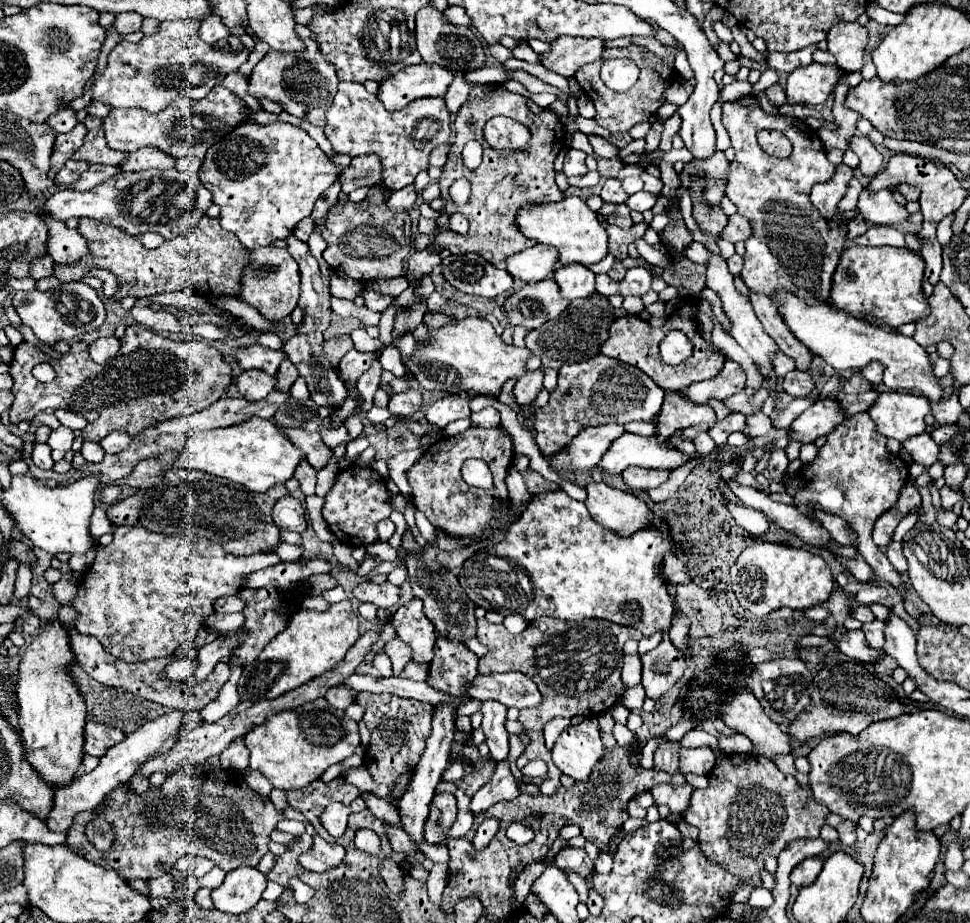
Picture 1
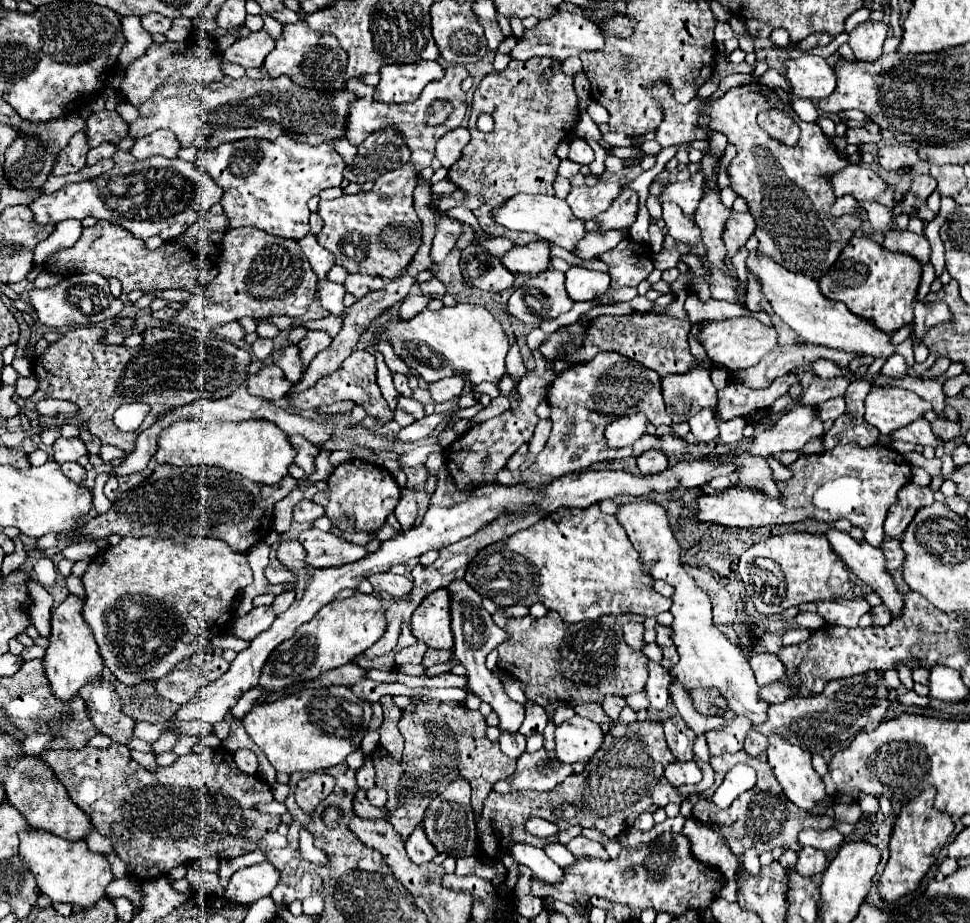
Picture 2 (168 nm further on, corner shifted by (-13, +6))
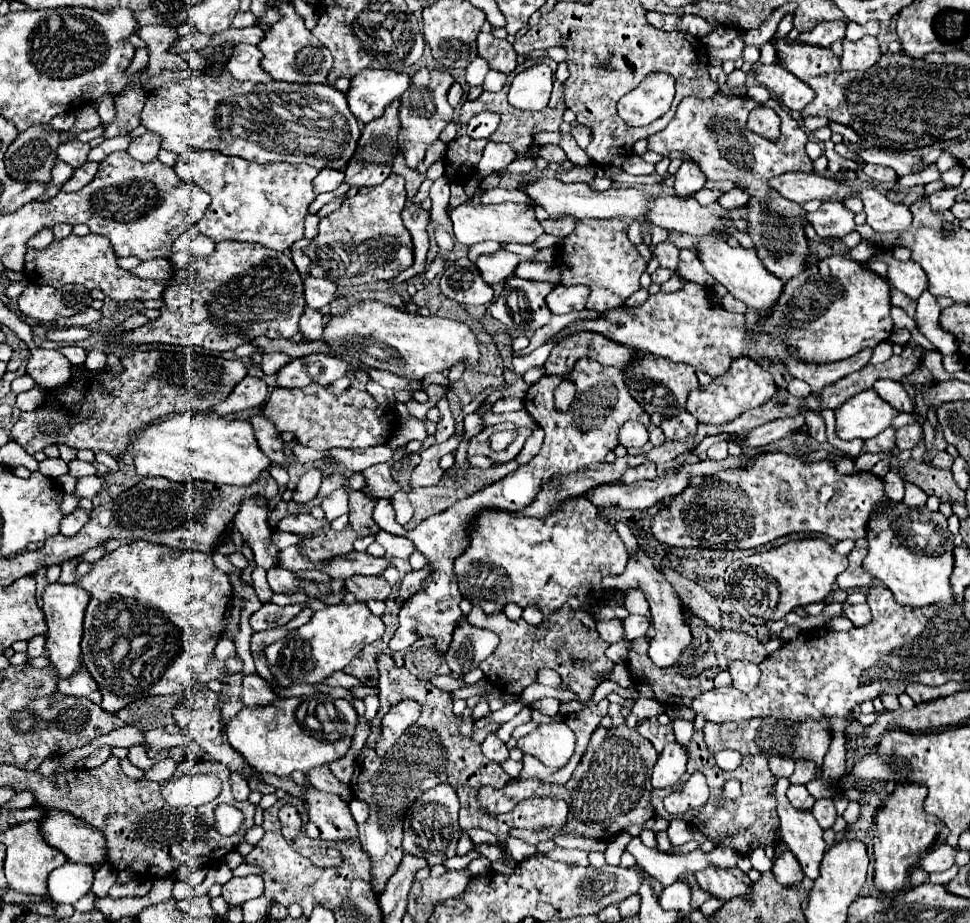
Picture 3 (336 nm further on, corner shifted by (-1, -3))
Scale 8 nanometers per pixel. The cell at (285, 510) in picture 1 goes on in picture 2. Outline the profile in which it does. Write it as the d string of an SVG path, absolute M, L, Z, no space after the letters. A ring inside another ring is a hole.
M303 499L301 503L297 503L293 507L293 519L297 523L309 523L309 521L315 521L319 519L321 515L325 515L325 509L321 505L315 505L313 501L309 499Z

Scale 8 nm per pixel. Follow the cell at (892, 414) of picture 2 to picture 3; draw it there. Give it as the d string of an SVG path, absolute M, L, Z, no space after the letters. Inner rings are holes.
M869 388L837 408L837 436L841 440L873 438L889 428L897 414L899 410L893 410L889 402L881 400L879 394Z

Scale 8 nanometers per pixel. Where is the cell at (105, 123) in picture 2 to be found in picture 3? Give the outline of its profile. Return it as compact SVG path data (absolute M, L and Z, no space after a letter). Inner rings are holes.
M75 140L75 142L67 142L67 144L59 144L57 158L63 160L63 162L67 162L67 164L71 164L73 168L79 168L85 162L89 150L91 150L89 144Z

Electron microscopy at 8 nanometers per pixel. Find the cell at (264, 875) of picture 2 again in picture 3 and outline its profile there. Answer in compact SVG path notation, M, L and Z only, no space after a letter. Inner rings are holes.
M251 874L251 876L243 876L243 878L231 878L225 886L223 886L223 898L229 906L241 906L243 902L251 900L251 898L259 898L265 890L265 882L261 876Z

